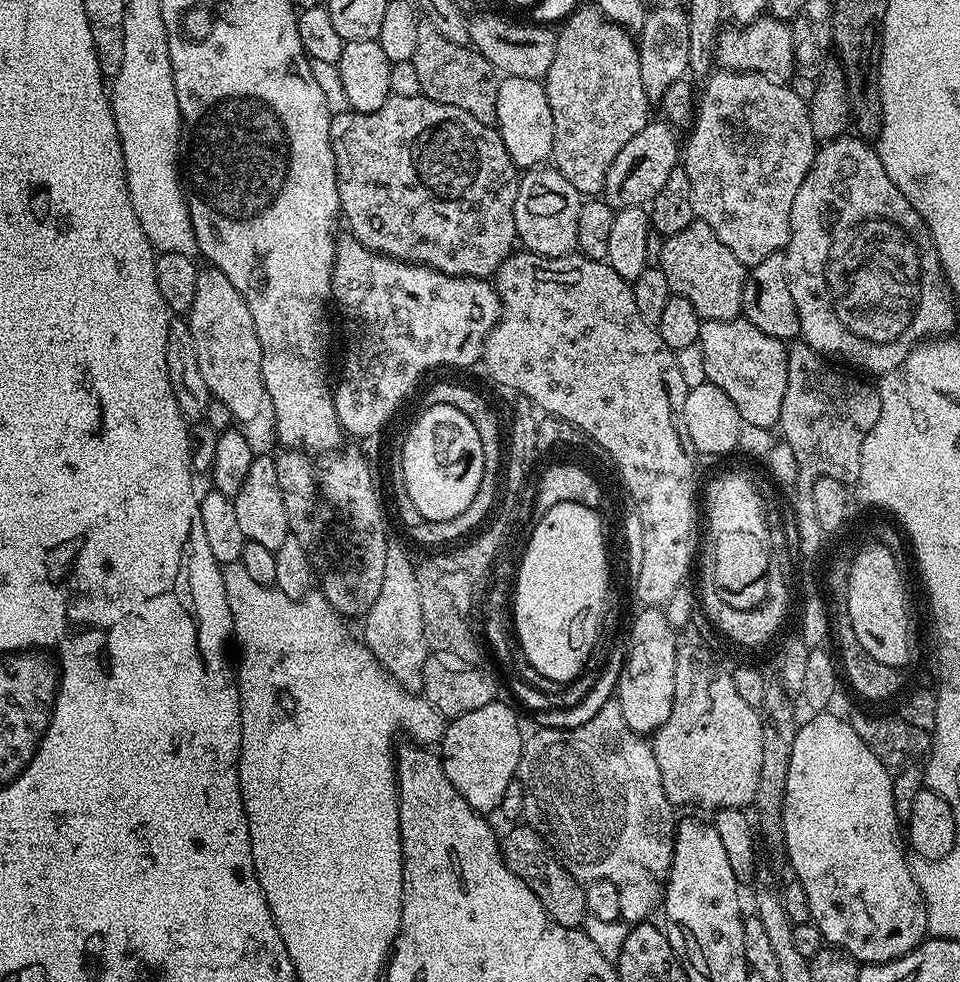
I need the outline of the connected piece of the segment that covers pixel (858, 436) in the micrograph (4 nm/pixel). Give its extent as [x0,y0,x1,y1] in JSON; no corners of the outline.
[778,342,880,489]

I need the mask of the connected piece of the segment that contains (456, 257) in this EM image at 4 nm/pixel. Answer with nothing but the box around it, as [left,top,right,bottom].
[330,95,522,278]

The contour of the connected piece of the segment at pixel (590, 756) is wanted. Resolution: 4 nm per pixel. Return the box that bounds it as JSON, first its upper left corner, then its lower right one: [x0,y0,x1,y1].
[518,698,678,925]

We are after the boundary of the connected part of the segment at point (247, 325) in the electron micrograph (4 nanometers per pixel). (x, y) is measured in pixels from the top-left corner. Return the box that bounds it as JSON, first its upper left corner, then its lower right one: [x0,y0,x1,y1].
[186,266,266,421]

